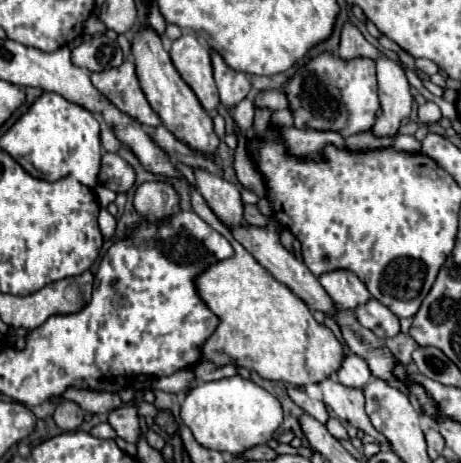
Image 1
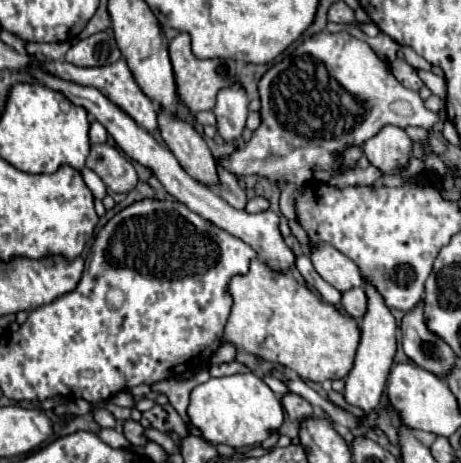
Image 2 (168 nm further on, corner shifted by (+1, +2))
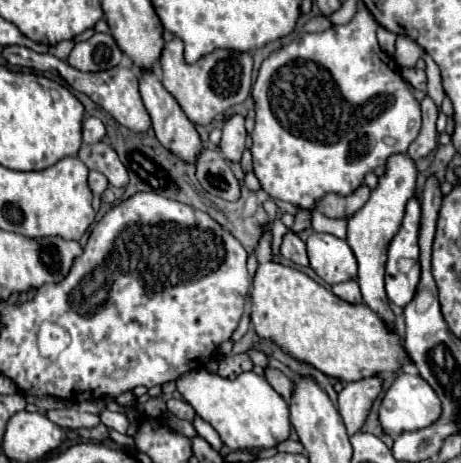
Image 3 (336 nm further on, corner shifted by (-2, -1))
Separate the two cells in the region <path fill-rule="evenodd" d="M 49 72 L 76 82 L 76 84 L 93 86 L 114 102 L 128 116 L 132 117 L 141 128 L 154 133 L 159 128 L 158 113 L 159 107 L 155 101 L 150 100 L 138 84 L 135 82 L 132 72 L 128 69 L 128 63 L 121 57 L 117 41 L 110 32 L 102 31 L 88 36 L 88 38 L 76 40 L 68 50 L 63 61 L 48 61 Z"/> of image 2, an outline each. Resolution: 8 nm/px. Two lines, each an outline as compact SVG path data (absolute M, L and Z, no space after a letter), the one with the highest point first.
M102 31L73 42L64 60L74 66L99 67L114 64L120 57L113 33Z
M120 57L114 64L108 64L108 66L99 67L80 67L69 64L65 60L50 60L48 61L49 72L64 78L64 80L70 80L76 82L76 84L93 86L98 88L100 92L114 102L121 110L124 110L128 116L132 117L141 128L145 128L148 132L154 133L159 128L158 113L159 107L155 101L150 100L138 84L135 82L132 72L128 69L128 63L124 60L124 57Z

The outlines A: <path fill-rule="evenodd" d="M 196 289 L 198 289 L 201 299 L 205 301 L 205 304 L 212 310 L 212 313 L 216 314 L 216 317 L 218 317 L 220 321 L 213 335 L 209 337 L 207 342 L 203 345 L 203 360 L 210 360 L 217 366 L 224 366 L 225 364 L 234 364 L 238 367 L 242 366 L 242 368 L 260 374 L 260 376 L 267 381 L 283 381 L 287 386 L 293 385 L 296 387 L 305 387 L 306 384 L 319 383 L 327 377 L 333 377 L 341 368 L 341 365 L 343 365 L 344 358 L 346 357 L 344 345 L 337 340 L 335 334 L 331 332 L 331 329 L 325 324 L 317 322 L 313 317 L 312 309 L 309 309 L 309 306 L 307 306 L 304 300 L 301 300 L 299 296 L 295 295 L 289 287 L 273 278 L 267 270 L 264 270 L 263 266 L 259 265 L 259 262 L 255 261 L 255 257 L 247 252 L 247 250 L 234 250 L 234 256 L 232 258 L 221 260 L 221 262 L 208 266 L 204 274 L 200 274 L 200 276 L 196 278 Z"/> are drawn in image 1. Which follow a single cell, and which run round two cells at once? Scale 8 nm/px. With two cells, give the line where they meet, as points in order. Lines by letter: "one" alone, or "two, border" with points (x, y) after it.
A: one

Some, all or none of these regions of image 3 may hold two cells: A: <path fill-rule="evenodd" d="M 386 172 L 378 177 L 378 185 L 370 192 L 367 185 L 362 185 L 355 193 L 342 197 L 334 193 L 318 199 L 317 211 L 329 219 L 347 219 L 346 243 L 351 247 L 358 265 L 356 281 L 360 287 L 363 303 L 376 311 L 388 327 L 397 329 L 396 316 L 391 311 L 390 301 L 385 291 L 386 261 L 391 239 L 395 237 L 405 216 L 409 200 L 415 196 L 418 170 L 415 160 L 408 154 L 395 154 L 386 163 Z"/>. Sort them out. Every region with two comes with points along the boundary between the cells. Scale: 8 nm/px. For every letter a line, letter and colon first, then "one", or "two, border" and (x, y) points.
A: two, border (370, 192), (368, 198), (348, 220)

